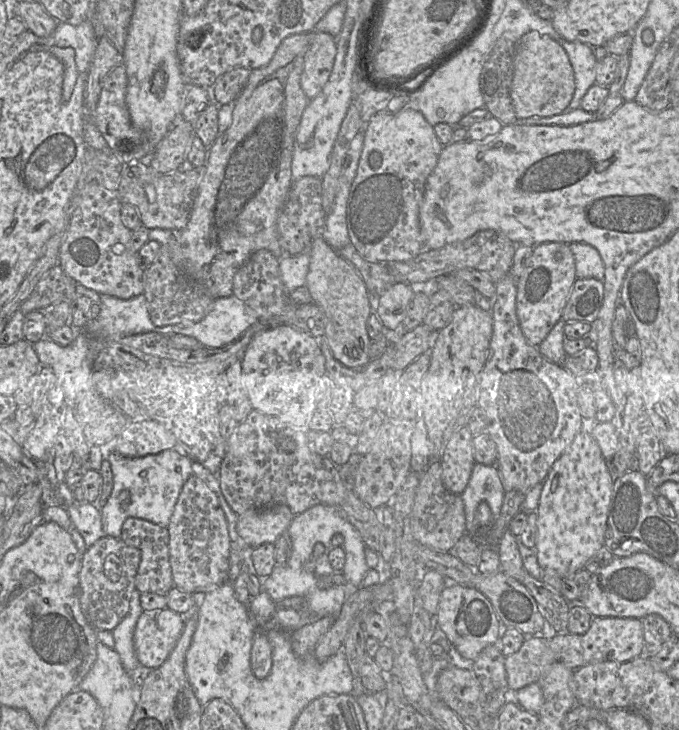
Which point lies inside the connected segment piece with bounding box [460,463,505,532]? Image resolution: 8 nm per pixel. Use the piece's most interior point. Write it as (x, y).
(484, 485)

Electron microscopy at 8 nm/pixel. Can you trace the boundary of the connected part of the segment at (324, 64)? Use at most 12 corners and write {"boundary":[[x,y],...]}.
{"boundary":[[311,33],[300,79],[308,99],[329,79],[336,37]]}

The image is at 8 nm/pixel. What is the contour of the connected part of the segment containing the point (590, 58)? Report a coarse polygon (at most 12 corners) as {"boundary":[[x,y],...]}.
{"boundary":[[556,30],[551,38],[563,47],[574,71],[575,92],[566,109],[580,107],[596,83],[594,48],[567,41]]}

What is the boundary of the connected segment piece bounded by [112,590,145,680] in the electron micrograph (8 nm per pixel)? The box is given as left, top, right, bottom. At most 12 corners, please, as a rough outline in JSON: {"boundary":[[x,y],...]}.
{"boundary":[[133,591],[127,615],[112,630],[114,649],[135,680],[145,673],[133,643],[143,612]]}

